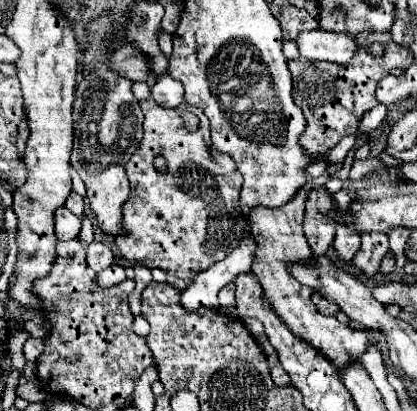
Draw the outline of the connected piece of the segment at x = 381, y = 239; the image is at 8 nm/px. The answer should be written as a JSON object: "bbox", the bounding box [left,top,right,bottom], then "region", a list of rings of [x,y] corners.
{"bbox":[353,233,389,277],"region":[[[363,233],[361,249],[355,253],[353,263],[365,271],[369,277],[373,277],[379,271],[381,259],[389,251],[389,239],[387,233]]]}

